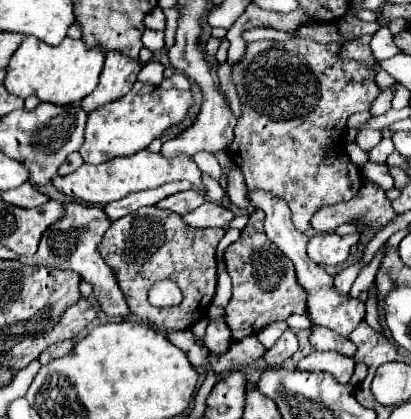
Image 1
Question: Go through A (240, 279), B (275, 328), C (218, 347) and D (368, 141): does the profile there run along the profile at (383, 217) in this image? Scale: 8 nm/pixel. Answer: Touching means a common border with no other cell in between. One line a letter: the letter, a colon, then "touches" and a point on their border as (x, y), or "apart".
A: apart
B: apart
C: apart
D: apart

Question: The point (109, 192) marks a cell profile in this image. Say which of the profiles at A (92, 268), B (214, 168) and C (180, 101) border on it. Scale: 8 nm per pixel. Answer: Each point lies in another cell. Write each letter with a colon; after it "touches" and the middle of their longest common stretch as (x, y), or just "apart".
A: touches (84, 202)
B: touches (196, 165)
C: touches (115, 157)

